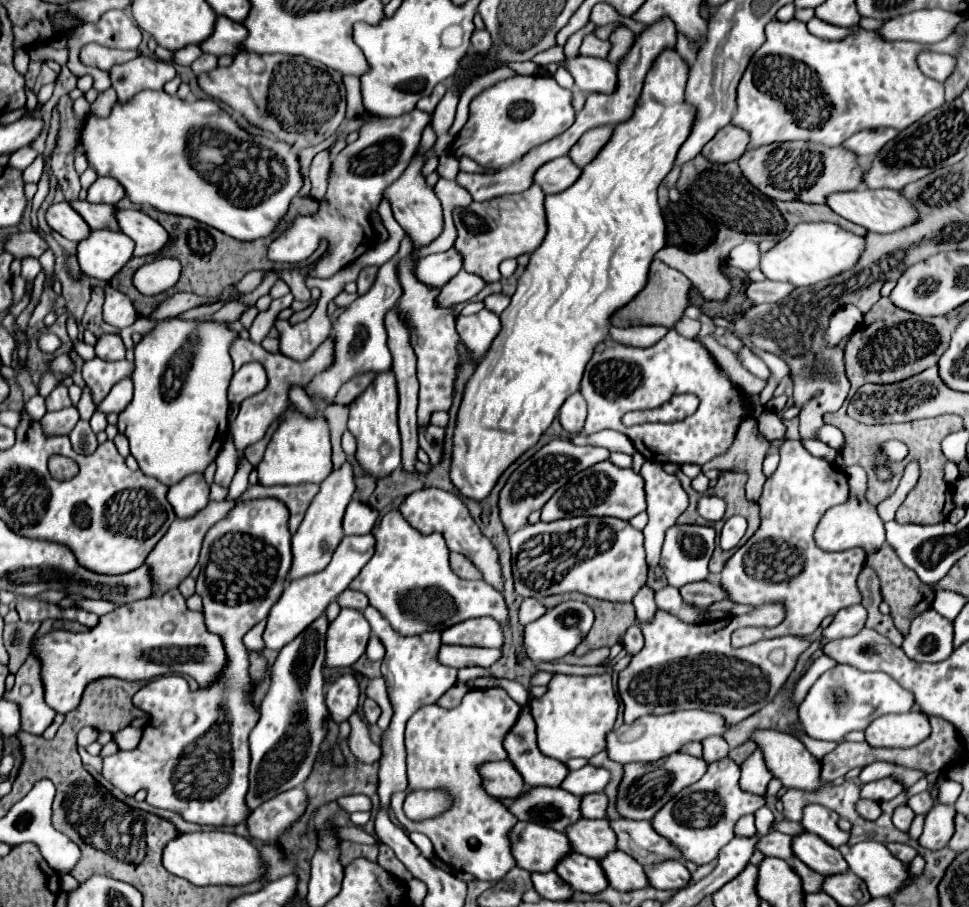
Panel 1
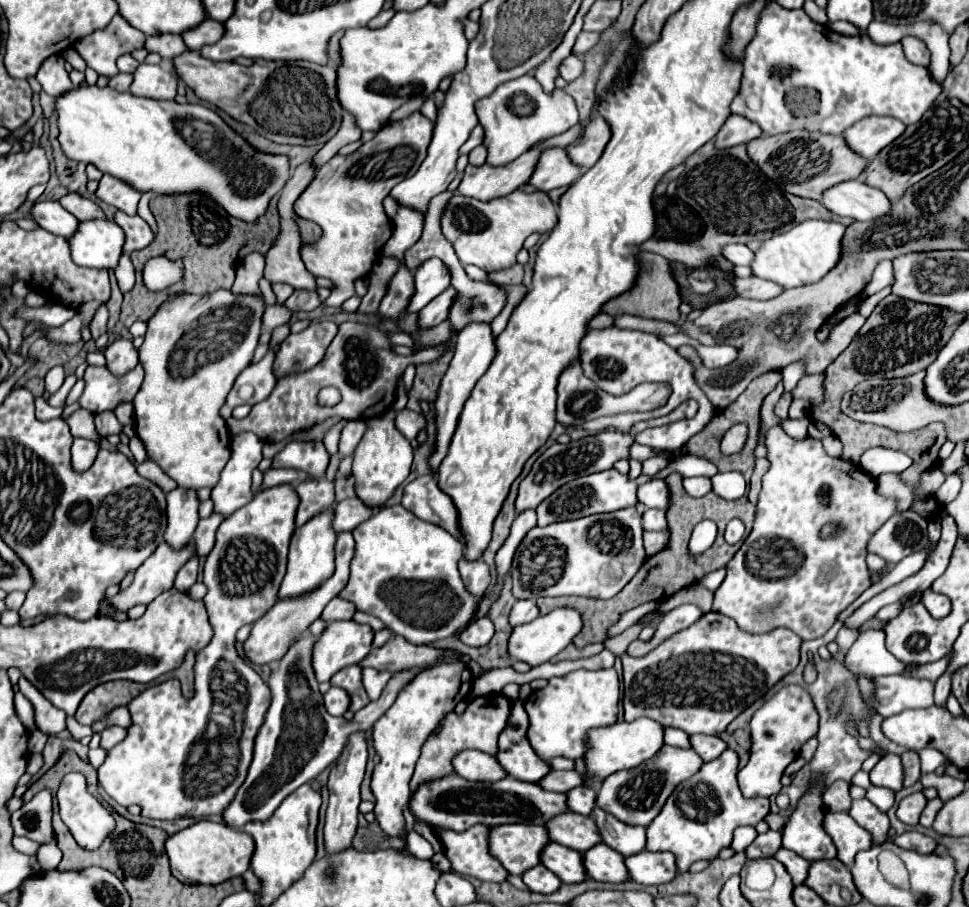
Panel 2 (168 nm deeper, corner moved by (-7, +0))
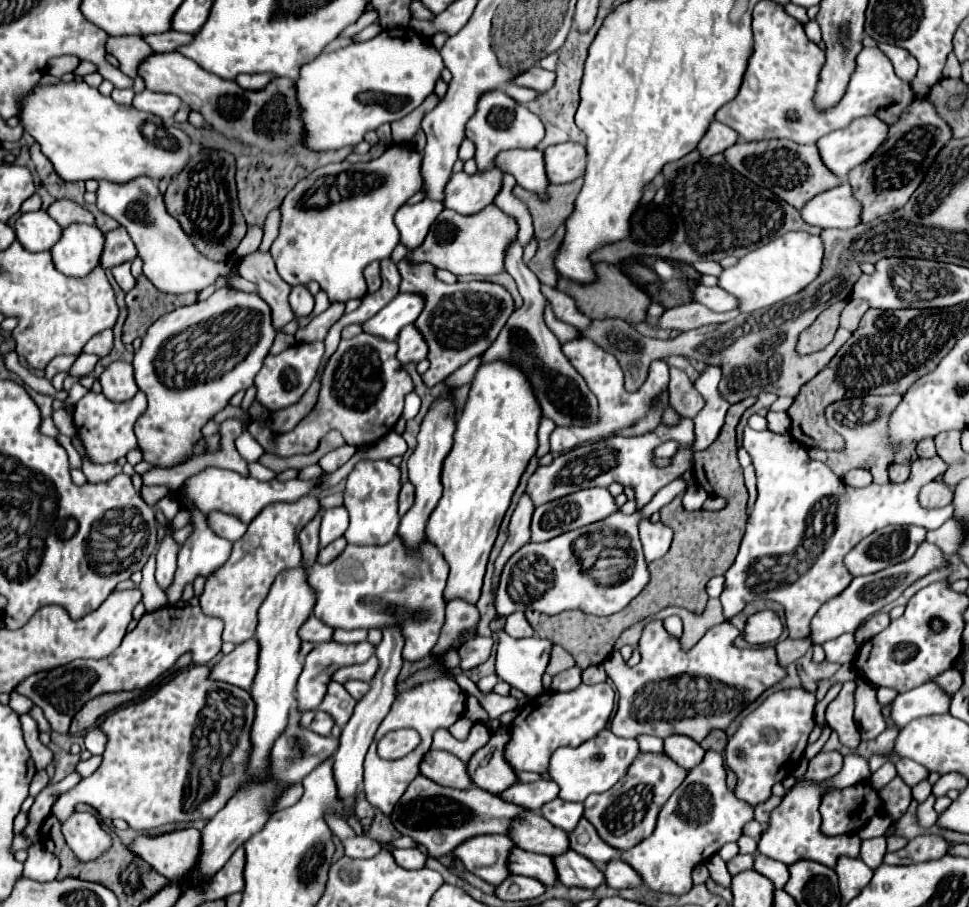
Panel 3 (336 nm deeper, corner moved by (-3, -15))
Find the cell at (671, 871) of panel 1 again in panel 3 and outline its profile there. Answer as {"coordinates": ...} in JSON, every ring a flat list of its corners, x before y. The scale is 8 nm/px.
{"coordinates":[[613,859,605,865,603,869,603,875,605,875,605,883,609,887,639,887,641,885,641,879,637,875,637,871,633,867,629,867,627,863,623,863,621,859]]}

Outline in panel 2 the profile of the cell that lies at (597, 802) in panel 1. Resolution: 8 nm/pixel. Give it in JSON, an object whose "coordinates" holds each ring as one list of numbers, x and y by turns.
{"coordinates":[[579,786,579,788,573,788,569,794,567,794,567,800,571,804,571,812,577,812,577,814,583,814,583,816,589,816,595,808,595,800,597,800,597,792,589,786]]}

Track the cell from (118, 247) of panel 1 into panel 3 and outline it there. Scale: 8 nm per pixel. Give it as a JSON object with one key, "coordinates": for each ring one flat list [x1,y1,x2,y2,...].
{"coordinates":[[71,223,61,231,59,241,49,249,53,265,67,277,83,277,99,265,103,233,95,225]]}

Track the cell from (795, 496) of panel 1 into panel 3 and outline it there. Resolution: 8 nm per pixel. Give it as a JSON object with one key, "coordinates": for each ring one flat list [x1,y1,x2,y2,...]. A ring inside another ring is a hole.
{"coordinates":[[745,427,741,445,753,459,759,495,753,511,749,513,751,519,747,519,747,531,743,535,739,555,725,573,725,589,719,599,727,619,737,615,753,599,771,599,785,607,789,637,809,637,809,621,817,609,851,583,853,577,847,575,847,569,843,567,843,555,847,555,847,551,851,551,859,539,893,523,919,525,927,531,933,531,951,519,951,505,941,509,923,509,917,501,919,489,945,473,947,465,939,457,917,459,911,465,909,479,903,483,871,483,863,489,853,489,843,485,841,477,833,475,829,467,809,459,807,449,789,435,775,435,771,431,755,431],[825,497,835,499,837,505,835,531,825,541,821,553,813,559,807,559,807,567,799,573,797,547,803,545,805,519,811,507]]}

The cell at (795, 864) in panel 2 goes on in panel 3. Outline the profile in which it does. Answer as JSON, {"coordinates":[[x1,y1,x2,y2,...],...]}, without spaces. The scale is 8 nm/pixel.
{"coordinates":[[759,851,755,853,755,865,753,869,761,875,765,875,767,879,771,879,771,883,775,885,775,889,783,889,783,883,787,883,787,865,775,861,775,859,767,859,765,855,761,855]]}

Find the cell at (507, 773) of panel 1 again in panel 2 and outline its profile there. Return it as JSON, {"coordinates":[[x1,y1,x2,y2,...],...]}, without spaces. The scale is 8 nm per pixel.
{"coordinates":[[479,750,461,752,455,758,455,772,465,780,475,780,475,782,497,782,509,776,493,756,487,756,485,752]]}

